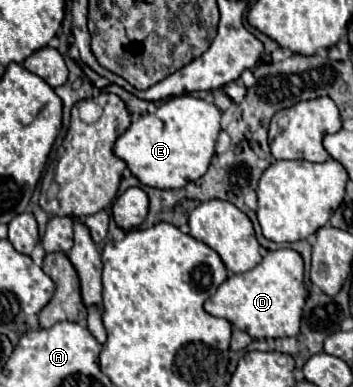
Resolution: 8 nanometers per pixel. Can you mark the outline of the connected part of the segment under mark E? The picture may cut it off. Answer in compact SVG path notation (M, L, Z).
M194 96L170 98L154 112L132 122L116 140L114 154L126 162L128 170L144 186L160 190L184 188L186 182L198 180L208 170L220 132L220 116L222 112L206 100Z

